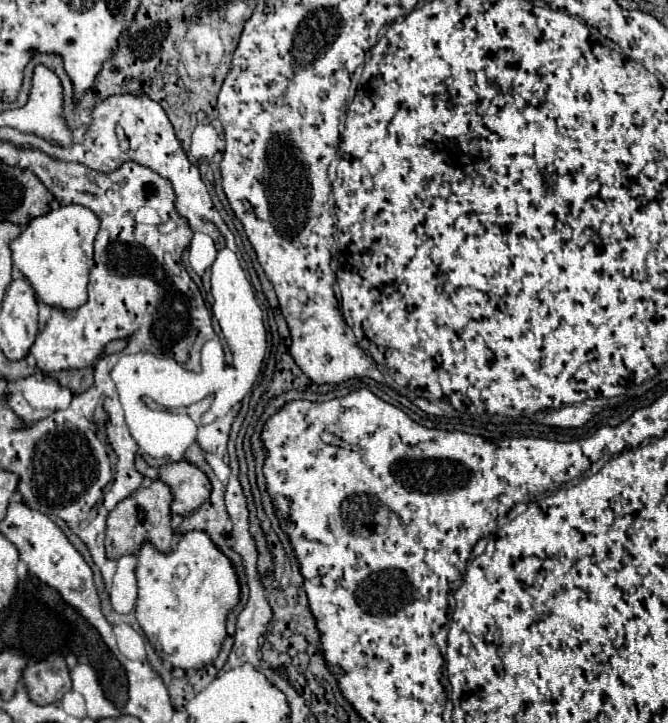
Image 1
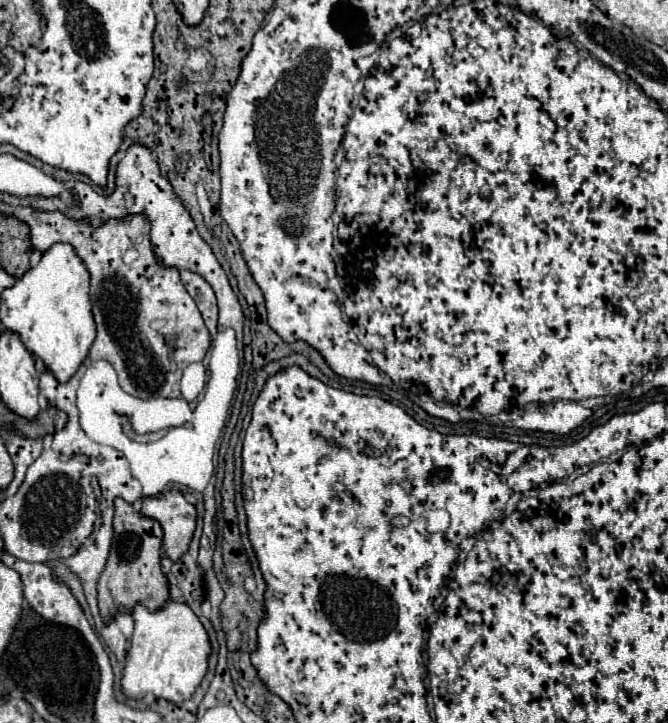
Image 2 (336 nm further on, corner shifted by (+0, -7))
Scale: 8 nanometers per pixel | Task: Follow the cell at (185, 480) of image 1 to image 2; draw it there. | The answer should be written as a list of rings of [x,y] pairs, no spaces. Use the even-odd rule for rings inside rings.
[[[170,490],[158,498],[142,498],[142,516],[154,518],[164,530],[162,550],[176,562],[190,544],[196,528],[196,508],[178,490]]]

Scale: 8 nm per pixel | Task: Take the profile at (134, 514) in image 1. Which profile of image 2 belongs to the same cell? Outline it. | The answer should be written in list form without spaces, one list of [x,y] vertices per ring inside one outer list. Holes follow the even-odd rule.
[[[122,498],[114,500],[114,540],[106,568],[98,580],[98,606],[102,620],[108,624],[120,610],[130,612],[136,604],[146,606],[150,612],[160,610],[168,600],[168,580],[160,568],[162,528],[152,518],[136,512]]]

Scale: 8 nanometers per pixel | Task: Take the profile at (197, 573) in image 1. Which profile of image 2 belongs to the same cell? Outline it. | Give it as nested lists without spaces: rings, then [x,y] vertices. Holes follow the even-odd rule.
[[[168,600],[158,612],[150,612],[138,604],[132,610],[132,618],[136,628],[122,670],[122,694],[130,700],[140,700],[146,694],[154,694],[168,702],[188,700],[206,676],[210,656],[208,634],[196,614],[186,604]]]

